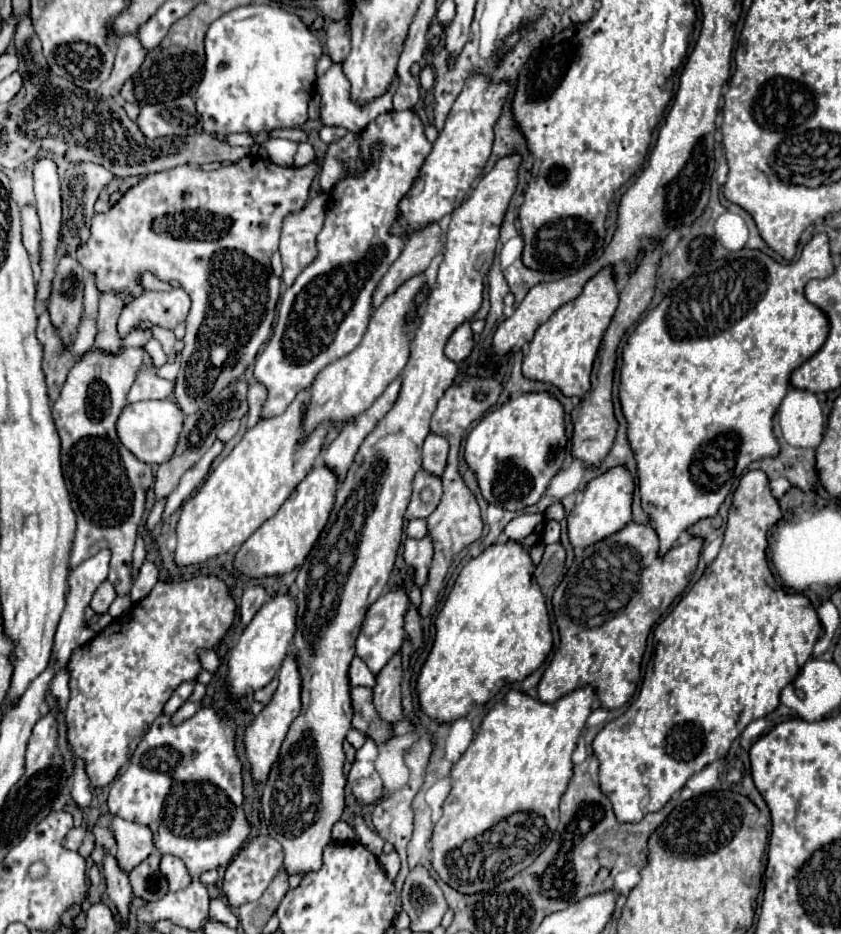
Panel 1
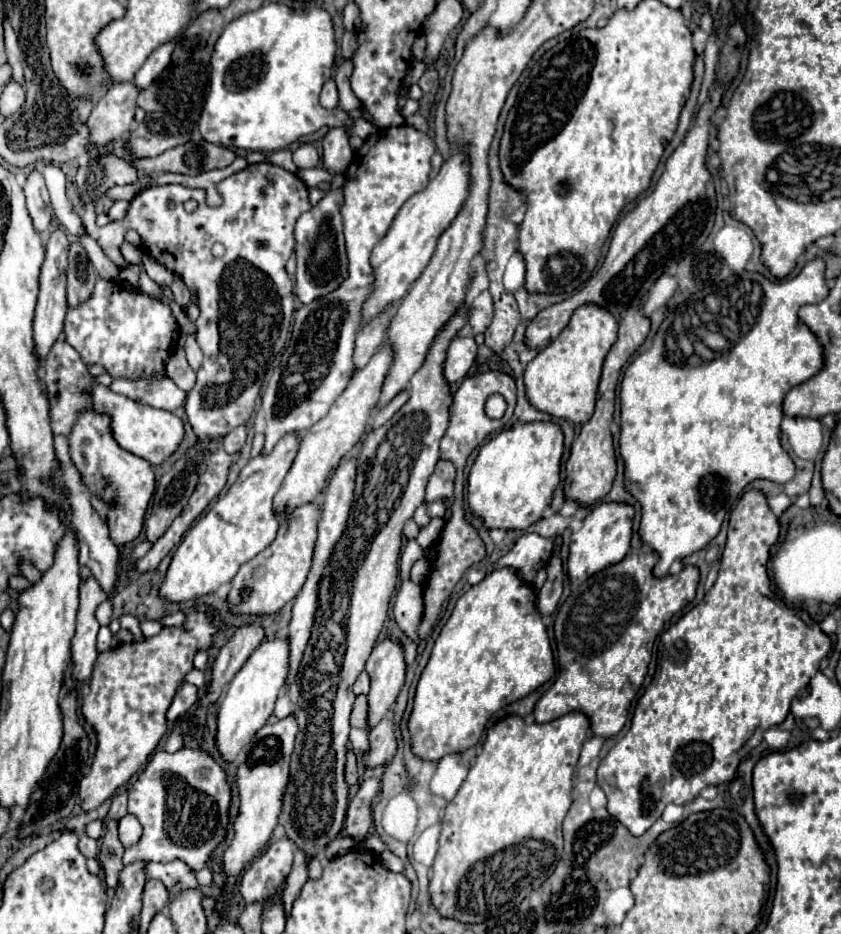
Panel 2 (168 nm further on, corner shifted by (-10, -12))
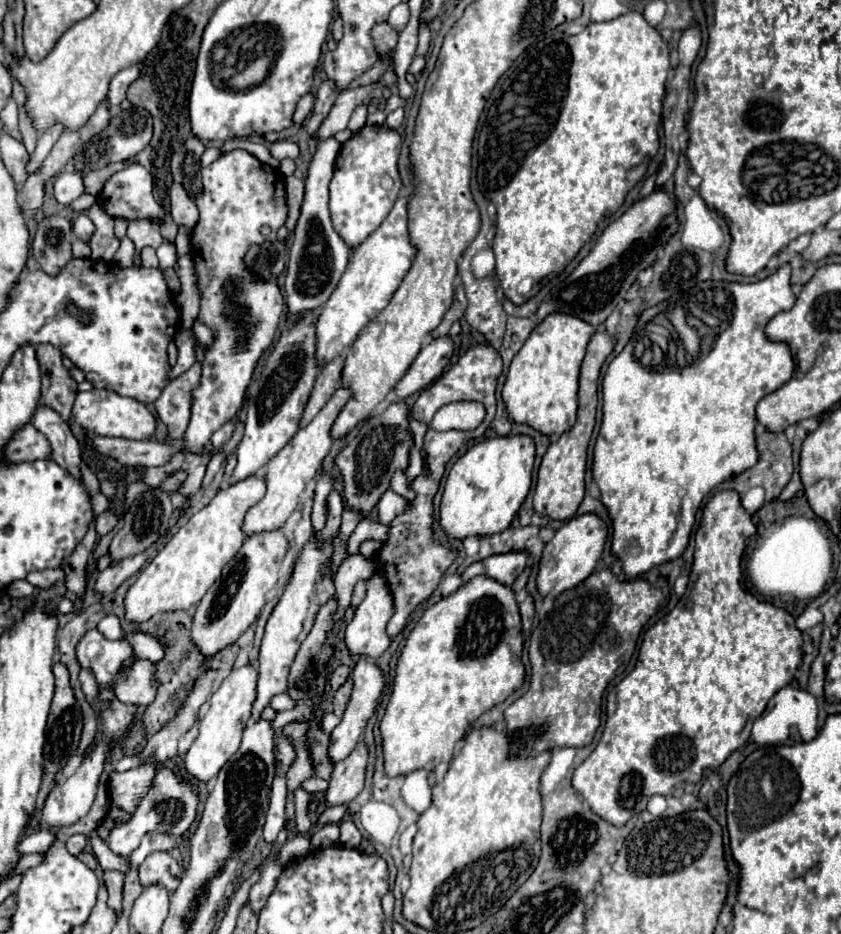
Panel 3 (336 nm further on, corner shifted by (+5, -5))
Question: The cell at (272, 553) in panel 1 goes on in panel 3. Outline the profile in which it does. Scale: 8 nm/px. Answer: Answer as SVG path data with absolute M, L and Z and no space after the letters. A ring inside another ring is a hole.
M283 530L259 532L245 540L241 552L223 568L221 576L213 582L207 594L201 598L199 608L193 614L191 638L205 656L217 654L221 648L233 644L259 616L265 606L265 594L277 584L279 568L287 554L289 538Z

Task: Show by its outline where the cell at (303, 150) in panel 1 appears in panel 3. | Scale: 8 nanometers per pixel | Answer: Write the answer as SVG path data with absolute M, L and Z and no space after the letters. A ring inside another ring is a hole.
M281 140L281 142L275 142L269 146L269 152L277 158L277 160L283 160L283 158L297 158L299 156L299 146L291 140Z

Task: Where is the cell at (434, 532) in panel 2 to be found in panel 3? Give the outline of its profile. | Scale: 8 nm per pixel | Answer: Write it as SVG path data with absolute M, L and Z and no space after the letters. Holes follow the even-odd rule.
M389 490L389 492L385 492L385 496L381 496L381 500L377 504L377 518L381 524L391 524L405 510L407 510L407 500L403 496L395 494L393 490Z

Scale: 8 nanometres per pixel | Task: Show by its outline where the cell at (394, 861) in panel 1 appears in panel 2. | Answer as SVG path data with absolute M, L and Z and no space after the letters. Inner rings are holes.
M388 849L380 855L380 861L382 861L382 865L384 865L386 869L390 869L390 871L402 871L402 869L404 869L402 861L400 861L392 851L388 851Z

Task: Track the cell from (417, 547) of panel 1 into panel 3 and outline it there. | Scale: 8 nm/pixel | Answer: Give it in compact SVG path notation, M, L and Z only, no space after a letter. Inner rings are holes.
M413 445L411 454L409 457L409 466L406 470L407 482L411 483L419 474L421 474L423 468L423 459L418 449Z

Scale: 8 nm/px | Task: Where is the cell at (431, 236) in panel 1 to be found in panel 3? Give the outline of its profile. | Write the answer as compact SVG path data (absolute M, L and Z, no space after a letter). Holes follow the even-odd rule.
M337 356L333 358L331 362L327 362L327 366L323 368L323 372L319 374L317 382L315 382L315 388L309 396L309 402L307 402L307 408L303 412L303 418L301 418L301 426L305 426L309 420L313 420L313 416L323 408L325 400L329 400L329 396L335 392L337 384L341 382L341 372L343 372L343 362L345 358L343 356Z

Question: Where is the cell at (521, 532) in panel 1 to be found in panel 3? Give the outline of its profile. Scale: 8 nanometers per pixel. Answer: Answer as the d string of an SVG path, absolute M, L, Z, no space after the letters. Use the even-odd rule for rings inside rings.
M525 550L495 554L495 556L483 558L479 562L473 562L463 572L463 582L469 582L473 576L485 574L485 576L495 578L497 582L501 582L505 586L511 586L515 582L515 578L523 572L525 562L527 562L527 552Z

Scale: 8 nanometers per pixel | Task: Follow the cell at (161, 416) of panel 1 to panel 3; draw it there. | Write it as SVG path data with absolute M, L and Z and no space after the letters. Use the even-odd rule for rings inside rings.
M93 388L89 392L79 392L75 406L73 406L73 418L89 434L129 438L129 440L147 440L155 434L155 426L157 426L155 416L149 412L145 404L133 398L119 396L117 392L105 390L105 388Z

